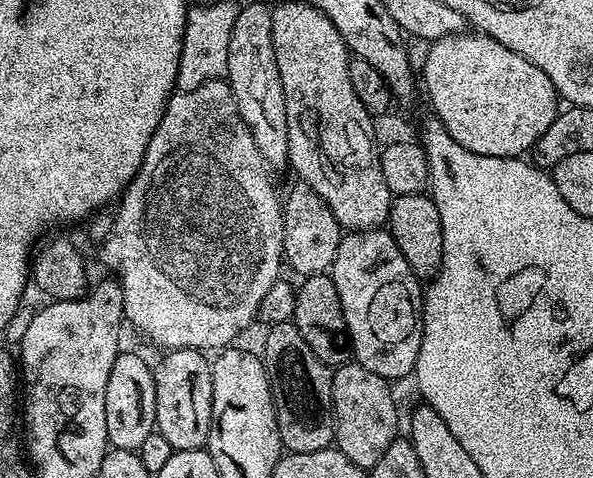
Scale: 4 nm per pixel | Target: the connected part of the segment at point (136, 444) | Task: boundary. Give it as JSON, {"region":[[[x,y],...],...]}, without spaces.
{"region":[[[118,351],[115,366],[111,366],[111,374],[107,378],[107,438],[113,448],[122,448],[128,452],[137,452],[143,442],[155,431],[155,382],[153,368],[141,356],[133,352]]]}

